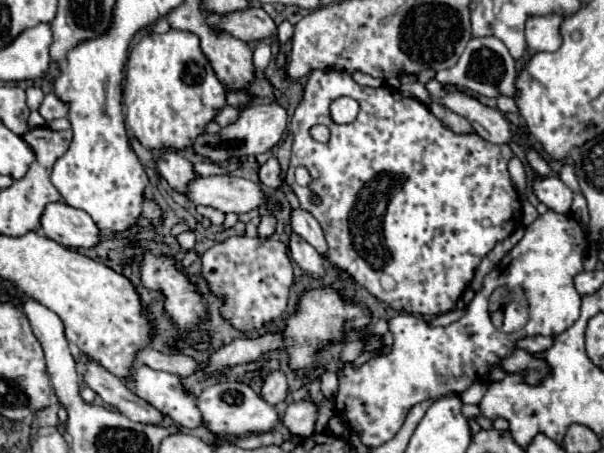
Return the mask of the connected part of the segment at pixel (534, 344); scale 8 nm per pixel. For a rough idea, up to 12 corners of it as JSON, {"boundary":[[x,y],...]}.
{"boundary":[[531,336],[519,340],[519,348],[545,352],[555,336]]}

